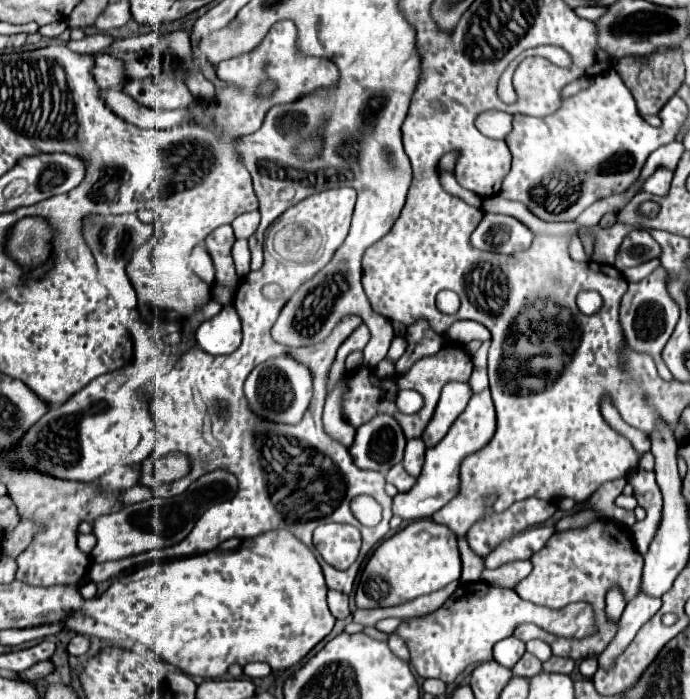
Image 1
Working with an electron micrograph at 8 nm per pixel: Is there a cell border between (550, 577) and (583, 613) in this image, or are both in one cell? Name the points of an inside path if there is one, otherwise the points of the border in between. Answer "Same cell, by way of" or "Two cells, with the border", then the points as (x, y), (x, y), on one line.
Two cells, with the border (554, 610), (561, 610), (561, 608), (565, 608), (569, 604), (582, 601), (588, 602), (594, 608), (597, 628)

